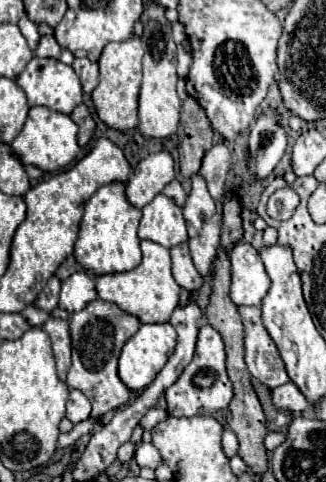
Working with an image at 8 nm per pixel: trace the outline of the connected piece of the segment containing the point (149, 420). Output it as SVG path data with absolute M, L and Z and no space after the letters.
M155 407L155 409L149 409L147 415L141 419L141 427L143 429L153 429L157 423L165 421L169 417L167 409L161 409L161 407Z

